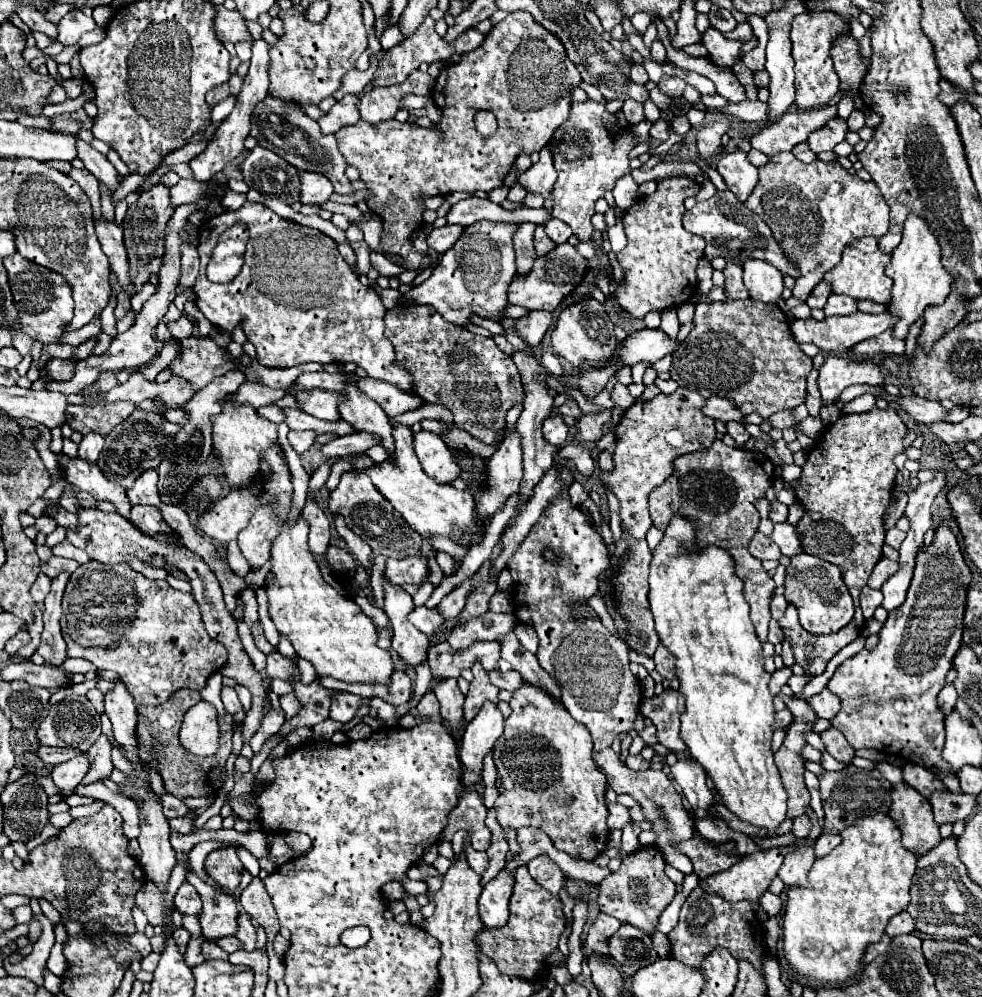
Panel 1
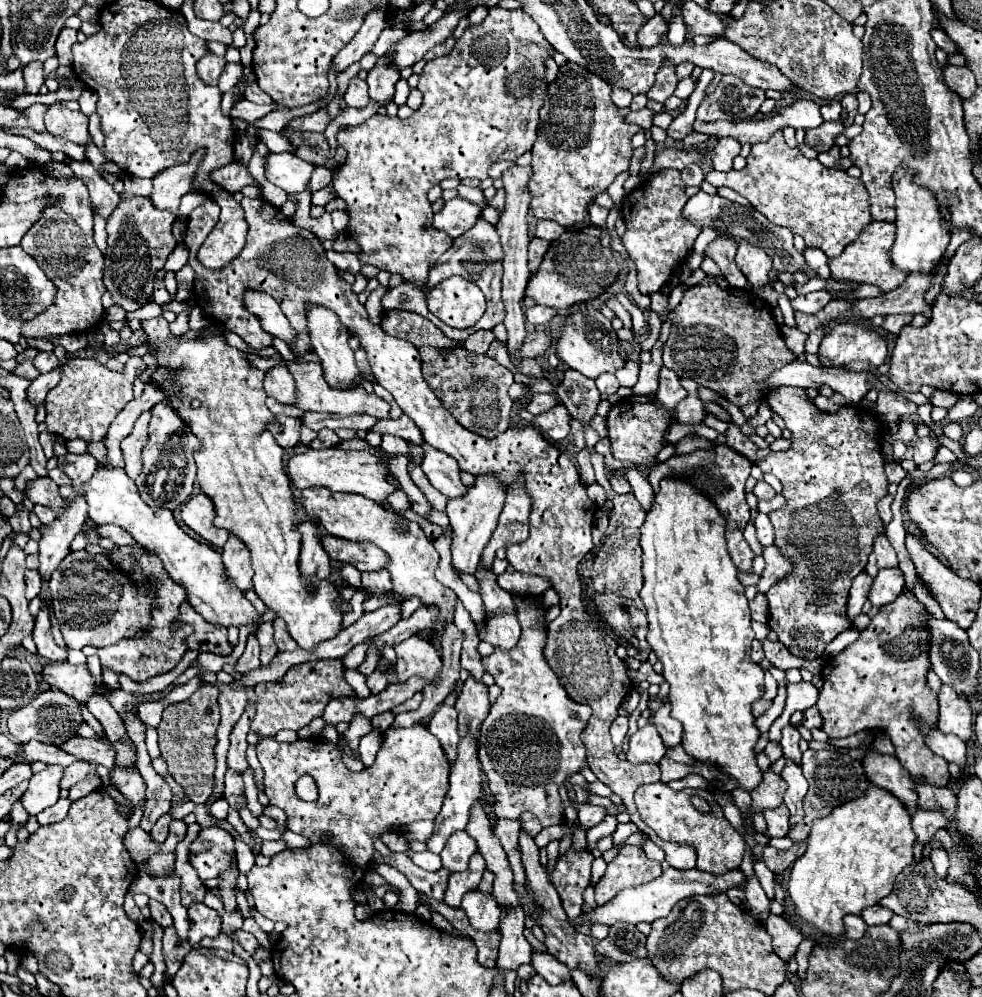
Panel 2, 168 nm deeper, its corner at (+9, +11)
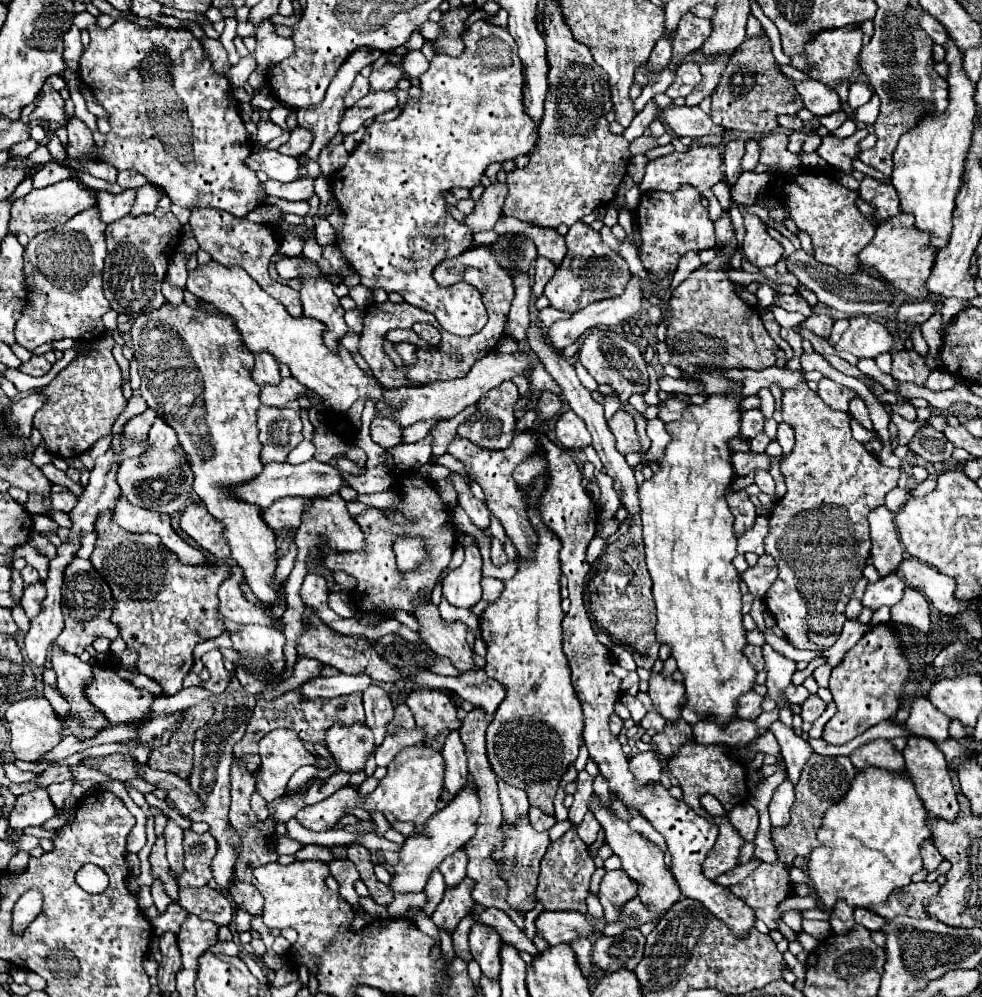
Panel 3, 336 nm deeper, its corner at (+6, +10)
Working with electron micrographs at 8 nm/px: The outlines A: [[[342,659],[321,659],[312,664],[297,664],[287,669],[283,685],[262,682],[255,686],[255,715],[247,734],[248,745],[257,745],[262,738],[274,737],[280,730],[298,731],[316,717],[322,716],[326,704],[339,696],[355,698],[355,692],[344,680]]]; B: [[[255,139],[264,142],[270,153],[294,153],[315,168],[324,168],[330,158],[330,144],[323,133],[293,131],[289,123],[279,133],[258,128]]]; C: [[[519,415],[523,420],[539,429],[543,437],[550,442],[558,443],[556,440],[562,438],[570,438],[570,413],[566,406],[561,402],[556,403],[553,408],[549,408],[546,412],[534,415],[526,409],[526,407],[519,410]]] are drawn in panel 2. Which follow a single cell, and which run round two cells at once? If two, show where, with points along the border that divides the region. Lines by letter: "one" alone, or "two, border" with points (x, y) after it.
A: one
B: two, border (278, 133), (289, 141), (294, 148), (293, 152)
C: one

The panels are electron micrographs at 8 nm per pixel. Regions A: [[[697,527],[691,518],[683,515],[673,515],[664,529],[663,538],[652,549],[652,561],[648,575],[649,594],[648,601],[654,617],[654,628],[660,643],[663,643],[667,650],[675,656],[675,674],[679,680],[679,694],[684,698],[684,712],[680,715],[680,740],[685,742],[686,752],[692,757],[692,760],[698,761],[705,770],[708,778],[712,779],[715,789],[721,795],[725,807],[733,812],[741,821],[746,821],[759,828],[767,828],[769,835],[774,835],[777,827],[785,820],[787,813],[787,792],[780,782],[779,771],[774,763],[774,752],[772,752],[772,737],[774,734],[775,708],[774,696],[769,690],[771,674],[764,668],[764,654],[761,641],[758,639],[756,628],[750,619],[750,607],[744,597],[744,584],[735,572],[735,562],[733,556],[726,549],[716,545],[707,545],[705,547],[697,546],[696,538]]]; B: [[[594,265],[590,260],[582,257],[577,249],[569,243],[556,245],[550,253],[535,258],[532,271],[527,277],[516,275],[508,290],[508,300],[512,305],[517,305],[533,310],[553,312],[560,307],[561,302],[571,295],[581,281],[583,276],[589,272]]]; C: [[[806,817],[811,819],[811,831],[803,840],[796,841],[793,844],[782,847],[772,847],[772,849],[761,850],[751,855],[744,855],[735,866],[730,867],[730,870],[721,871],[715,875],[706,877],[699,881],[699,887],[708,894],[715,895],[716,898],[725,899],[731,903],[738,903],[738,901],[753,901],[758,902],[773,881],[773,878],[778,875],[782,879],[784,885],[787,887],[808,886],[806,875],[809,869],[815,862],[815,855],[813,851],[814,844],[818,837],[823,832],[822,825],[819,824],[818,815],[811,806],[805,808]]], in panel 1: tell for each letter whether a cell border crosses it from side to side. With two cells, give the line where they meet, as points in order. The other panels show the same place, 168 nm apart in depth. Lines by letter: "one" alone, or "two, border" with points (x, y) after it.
A: one
B: one
C: two, border (806, 838), (804, 843), (798, 845), (784, 857), (778, 868), (778, 874)

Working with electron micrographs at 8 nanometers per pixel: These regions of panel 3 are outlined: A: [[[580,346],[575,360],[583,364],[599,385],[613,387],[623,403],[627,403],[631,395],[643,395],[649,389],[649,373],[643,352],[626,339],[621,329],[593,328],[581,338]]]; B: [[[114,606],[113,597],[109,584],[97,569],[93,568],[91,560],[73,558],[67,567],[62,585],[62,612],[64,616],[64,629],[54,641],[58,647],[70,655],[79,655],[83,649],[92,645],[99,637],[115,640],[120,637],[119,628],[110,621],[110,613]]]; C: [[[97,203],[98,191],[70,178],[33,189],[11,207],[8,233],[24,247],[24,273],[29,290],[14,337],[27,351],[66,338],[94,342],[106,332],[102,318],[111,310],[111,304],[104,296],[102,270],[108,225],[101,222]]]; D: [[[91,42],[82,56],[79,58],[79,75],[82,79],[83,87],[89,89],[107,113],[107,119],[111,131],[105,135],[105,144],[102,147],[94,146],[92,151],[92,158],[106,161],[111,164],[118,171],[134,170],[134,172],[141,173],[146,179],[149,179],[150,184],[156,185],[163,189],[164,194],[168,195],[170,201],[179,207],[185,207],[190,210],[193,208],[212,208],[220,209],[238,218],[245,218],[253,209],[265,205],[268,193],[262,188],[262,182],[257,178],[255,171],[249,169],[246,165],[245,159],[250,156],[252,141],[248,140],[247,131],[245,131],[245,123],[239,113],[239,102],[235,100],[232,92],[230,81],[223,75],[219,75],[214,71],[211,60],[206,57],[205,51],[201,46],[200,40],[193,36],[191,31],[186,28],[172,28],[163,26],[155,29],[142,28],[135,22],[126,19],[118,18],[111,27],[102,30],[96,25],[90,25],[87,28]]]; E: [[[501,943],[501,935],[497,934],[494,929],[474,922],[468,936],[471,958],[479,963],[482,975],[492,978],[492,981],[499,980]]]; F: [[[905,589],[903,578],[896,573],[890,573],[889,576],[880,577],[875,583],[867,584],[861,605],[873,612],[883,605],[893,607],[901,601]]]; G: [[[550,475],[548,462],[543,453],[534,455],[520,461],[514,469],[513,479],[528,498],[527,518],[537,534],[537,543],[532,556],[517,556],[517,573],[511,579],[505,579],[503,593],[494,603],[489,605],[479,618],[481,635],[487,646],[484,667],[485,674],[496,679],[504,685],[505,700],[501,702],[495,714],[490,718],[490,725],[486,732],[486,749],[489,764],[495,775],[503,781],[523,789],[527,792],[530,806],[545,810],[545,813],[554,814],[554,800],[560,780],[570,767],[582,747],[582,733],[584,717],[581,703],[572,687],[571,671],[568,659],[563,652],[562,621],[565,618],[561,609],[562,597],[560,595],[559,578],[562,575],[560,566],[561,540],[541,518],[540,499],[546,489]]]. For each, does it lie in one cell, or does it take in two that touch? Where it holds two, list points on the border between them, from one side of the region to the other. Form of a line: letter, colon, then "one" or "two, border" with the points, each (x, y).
A: one
B: one
C: two, border (96, 206), (81, 210), (55, 228), (38, 233), (24, 247)
D: one
E: one
F: one
G: one

